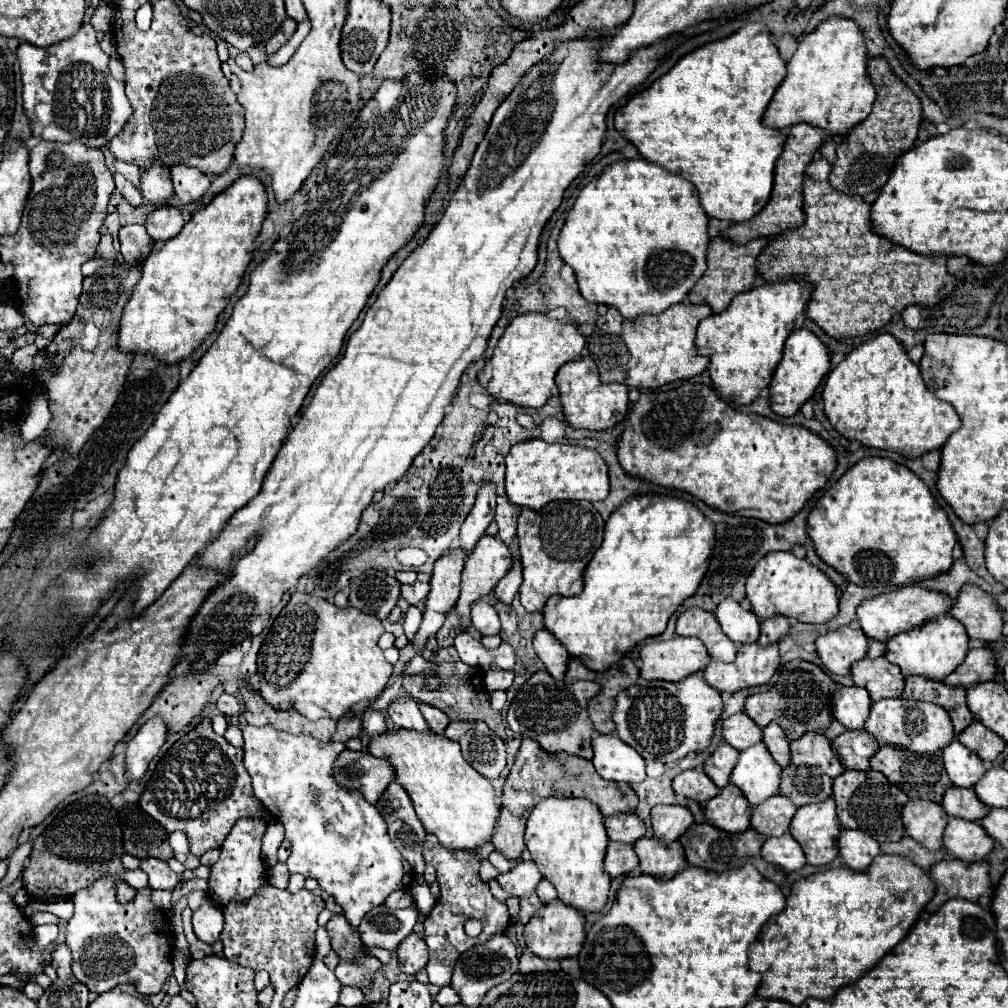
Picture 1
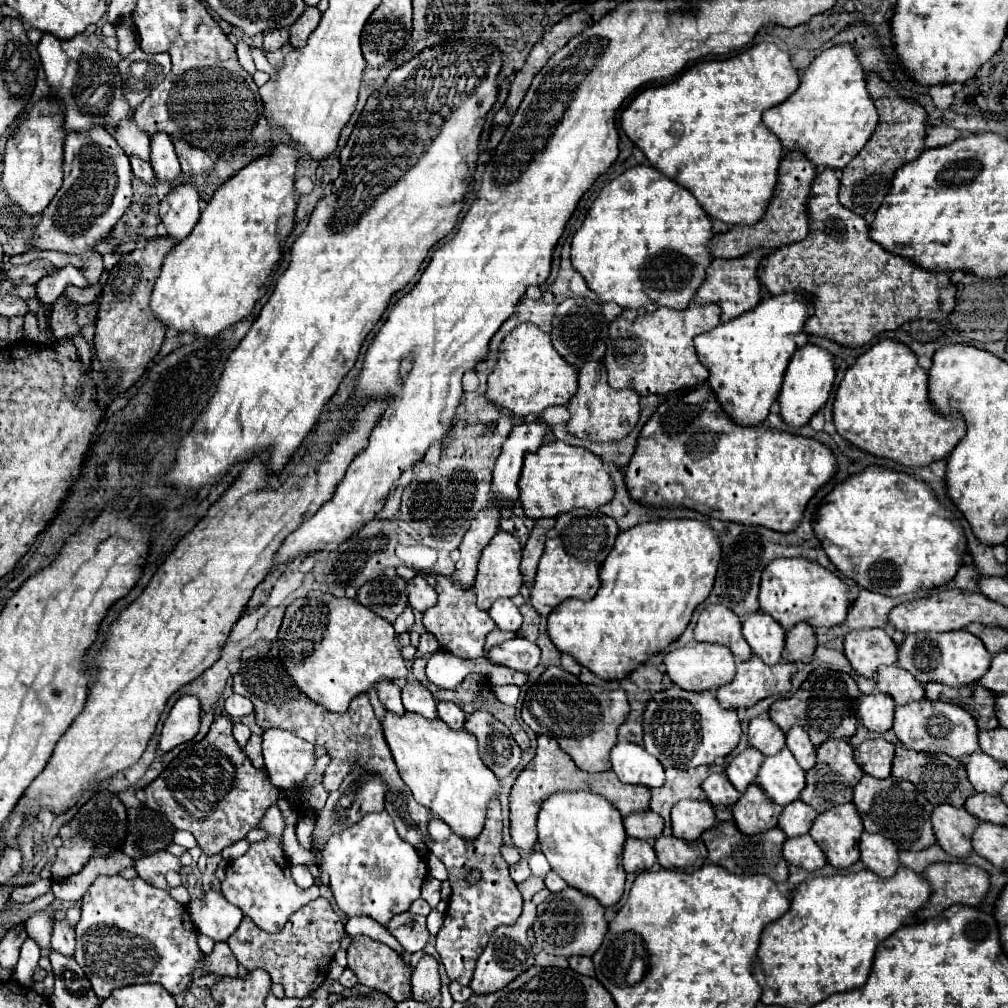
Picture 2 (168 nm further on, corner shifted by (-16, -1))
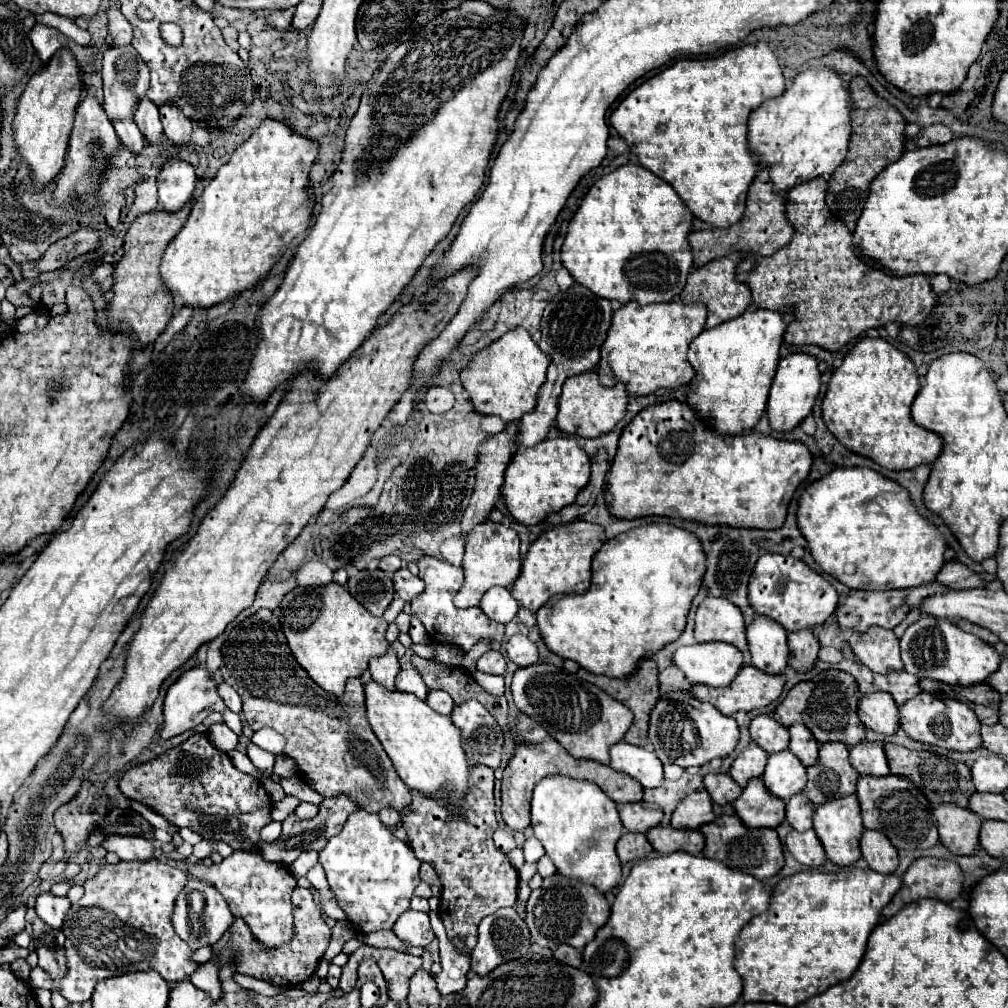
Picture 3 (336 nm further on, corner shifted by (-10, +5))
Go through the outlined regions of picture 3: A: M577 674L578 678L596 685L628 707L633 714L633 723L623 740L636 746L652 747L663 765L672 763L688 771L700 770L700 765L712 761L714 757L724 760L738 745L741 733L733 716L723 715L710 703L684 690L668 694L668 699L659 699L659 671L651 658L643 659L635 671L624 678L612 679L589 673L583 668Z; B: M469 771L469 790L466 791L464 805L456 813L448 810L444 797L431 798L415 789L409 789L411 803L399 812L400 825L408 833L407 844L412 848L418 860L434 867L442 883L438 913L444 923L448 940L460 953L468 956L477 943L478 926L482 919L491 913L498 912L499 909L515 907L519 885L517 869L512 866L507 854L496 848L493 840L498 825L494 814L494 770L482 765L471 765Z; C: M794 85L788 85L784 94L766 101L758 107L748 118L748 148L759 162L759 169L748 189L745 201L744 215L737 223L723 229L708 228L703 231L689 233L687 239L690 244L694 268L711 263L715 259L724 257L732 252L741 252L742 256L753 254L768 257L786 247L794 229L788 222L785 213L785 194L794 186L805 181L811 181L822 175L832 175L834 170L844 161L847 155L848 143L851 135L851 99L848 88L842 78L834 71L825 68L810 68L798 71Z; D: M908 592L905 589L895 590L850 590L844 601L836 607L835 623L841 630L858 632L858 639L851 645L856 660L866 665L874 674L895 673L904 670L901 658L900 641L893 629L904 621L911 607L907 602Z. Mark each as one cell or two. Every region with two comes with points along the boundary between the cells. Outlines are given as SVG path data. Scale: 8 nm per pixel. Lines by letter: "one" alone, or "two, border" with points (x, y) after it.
A: two, border (659, 699), (649, 714), (647, 739), (650, 746)
B: one
C: two, border (759, 166), (762, 165), (768, 170), (772, 188), (784, 194)
D: two, border (892, 630), (873, 625), (867, 631), (860, 634)

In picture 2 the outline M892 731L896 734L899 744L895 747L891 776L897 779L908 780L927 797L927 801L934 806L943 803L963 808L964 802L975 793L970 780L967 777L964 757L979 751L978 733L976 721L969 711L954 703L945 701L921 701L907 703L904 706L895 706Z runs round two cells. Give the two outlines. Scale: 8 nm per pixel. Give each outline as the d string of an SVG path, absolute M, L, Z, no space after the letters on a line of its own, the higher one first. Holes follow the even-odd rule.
M922 698L921 701L895 706L891 730L896 734L899 744L912 751L946 754L961 759L979 751L979 730L974 717L969 711L954 703L928 701L928 699Z
M897 744L895 747L891 776L912 782L934 806L949 803L949 805L963 808L964 802L975 793L967 777L964 759L946 754L912 751L903 747L902 744Z

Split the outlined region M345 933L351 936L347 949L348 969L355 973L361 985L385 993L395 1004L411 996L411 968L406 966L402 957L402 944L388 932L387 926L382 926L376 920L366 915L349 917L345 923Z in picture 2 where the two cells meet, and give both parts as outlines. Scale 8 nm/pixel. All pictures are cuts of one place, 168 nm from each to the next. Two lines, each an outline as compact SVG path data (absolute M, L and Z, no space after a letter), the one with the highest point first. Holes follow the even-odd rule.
M366 915L349 917L345 923L345 933L348 933L350 936L367 935L367 937L371 937L375 939L375 941L380 941L380 943L384 943L384 945L390 947L398 956L404 955L405 949L403 949L402 944L388 932L387 926L380 925L376 920L372 920L372 918Z
M354 935L351 936L347 953L348 969L355 973L361 985L385 993L395 1004L411 996L411 968L407 967L404 958L398 956L390 947L367 935Z

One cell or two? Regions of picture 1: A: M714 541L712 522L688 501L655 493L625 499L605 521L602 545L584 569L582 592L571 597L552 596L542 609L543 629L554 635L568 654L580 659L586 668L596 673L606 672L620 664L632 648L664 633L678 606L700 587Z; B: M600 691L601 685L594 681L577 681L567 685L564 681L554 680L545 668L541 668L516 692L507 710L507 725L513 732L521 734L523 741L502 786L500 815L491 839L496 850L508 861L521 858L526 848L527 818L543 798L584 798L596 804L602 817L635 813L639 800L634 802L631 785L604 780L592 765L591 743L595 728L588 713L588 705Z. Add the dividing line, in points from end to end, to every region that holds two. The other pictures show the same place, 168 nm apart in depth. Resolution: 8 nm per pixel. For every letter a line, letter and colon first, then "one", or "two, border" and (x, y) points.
A: one
B: two, border (523, 738), (529, 737), (533, 739), (549, 754), (565, 752), (591, 761)

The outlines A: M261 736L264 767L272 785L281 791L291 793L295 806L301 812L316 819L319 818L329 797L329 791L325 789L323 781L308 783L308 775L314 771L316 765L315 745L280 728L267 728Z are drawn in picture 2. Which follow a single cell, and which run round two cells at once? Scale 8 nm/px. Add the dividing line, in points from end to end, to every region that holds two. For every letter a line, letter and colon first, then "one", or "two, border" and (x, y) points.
A: one

